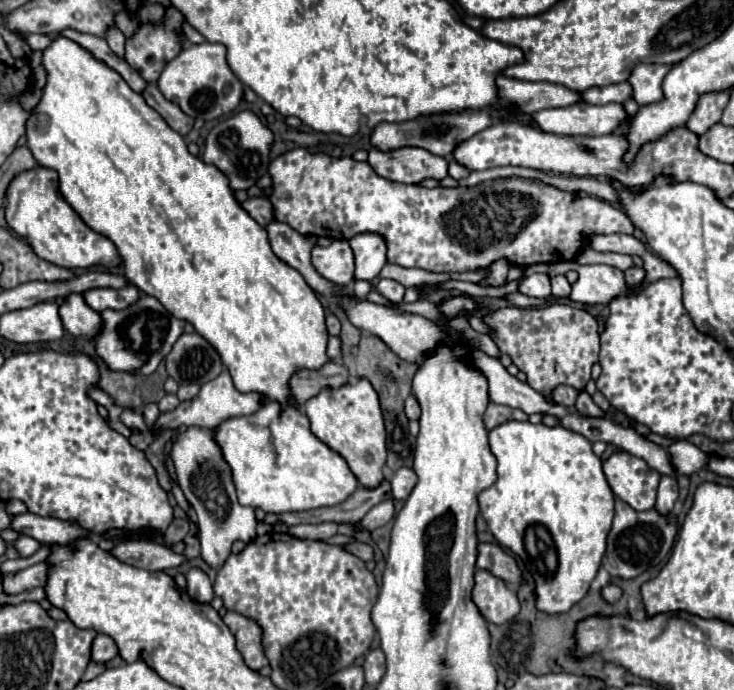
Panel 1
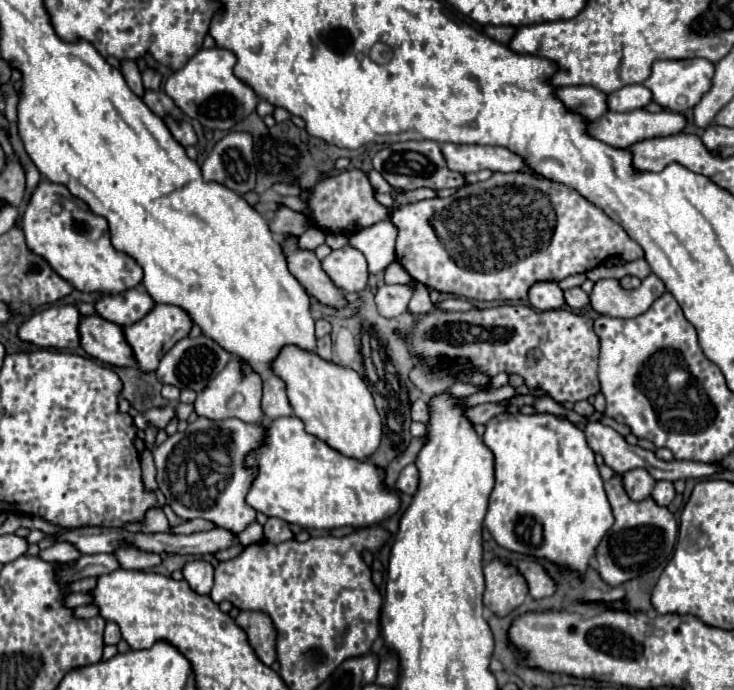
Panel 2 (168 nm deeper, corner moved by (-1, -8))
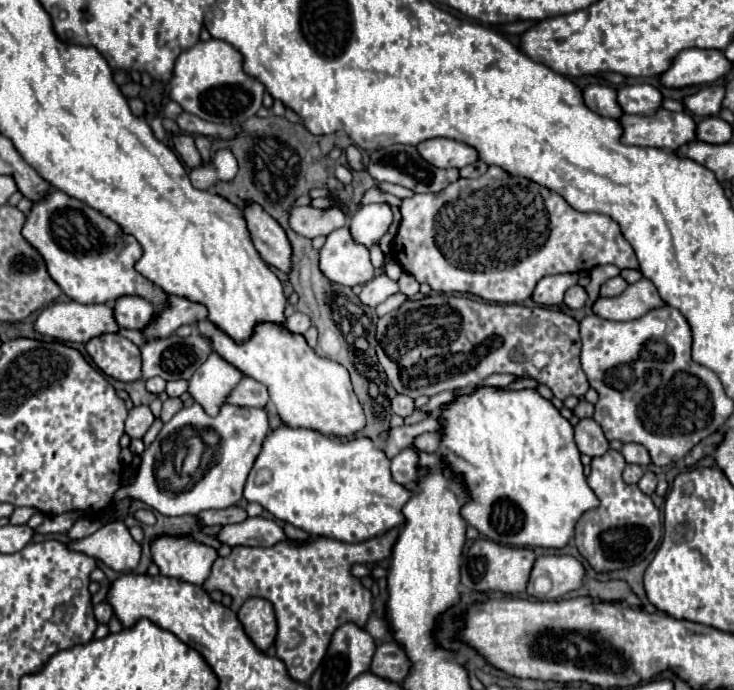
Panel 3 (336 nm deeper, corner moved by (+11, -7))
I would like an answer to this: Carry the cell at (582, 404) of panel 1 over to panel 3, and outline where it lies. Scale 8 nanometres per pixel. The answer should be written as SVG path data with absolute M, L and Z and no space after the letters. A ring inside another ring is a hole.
M580 419L574 431L576 431L576 445L580 453L586 453L590 457L602 457L610 449L610 443L604 437L602 427L594 419Z

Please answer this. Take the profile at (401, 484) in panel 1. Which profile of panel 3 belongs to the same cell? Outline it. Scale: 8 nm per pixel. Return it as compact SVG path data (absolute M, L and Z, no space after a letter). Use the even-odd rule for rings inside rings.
M404 449L392 459L392 479L404 487L414 483L420 477L418 455L414 449Z

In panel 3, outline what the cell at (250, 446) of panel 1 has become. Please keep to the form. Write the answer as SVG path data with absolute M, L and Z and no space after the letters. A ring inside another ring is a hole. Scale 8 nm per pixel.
M288 425L268 433L244 487L244 499L260 503L276 519L346 543L360 543L402 525L402 505L410 495L392 481L388 457L370 439L344 441Z

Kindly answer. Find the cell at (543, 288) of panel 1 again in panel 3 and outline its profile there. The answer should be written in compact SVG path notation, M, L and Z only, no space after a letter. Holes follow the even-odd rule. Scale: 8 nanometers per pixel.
M564 273L564 275L550 275L538 281L532 301L538 305L558 305L564 299L564 291L578 283L578 273Z

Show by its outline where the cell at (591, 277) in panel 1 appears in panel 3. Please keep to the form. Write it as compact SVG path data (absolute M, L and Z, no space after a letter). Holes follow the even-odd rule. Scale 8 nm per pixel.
M640 279L626 287L620 297L598 297L592 305L592 311L610 321L632 321L642 317L654 307L664 305L654 283L648 279Z

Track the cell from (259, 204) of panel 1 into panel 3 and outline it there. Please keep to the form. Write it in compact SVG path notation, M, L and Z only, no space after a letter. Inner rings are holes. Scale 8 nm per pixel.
M294 207L288 211L288 225L294 233L314 239L320 235L328 235L338 227L344 227L346 215L336 207L332 207L330 211L314 207Z

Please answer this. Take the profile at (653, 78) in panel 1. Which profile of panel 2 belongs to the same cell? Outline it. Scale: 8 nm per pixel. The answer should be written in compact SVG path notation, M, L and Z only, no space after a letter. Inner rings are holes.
M706 58L656 62L656 66L652 66L652 74L644 82L644 86L652 90L654 102L660 104L662 108L668 108L674 112L686 112L686 110L694 108L700 102L700 98L710 90L712 76L714 76L714 64Z

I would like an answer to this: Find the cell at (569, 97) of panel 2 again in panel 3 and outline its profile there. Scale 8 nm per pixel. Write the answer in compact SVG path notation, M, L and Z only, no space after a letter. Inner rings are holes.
M590 85L582 91L584 95L584 103L590 111L602 115L602 117L610 117L610 119L618 119L622 115L618 103L616 103L616 89L606 87L606 85Z

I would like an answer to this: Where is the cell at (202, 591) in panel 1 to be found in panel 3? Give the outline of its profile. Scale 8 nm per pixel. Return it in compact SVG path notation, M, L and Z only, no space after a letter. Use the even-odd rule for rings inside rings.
M160 537L152 543L152 559L160 567L162 575L184 583L202 585L210 575L216 551L212 547L194 543L188 537Z

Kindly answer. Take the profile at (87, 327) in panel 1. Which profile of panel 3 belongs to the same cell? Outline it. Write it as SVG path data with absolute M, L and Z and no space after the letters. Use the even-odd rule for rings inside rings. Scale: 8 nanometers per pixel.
M104 333L86 343L92 361L118 381L140 379L140 349L118 333Z

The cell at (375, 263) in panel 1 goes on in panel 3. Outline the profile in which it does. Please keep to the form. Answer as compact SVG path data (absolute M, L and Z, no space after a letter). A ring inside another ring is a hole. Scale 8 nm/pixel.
M374 203L360 207L360 211L354 213L350 219L352 239L366 249L372 249L388 233L394 221L394 213L388 203Z

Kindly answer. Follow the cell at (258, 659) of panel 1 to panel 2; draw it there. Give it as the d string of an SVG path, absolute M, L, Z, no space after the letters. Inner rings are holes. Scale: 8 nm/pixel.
M250 610L250 612L240 612L236 624L242 630L246 630L250 646L256 650L258 658L266 666L272 666L272 662L276 660L276 634L278 634L272 624L272 618L266 612Z

